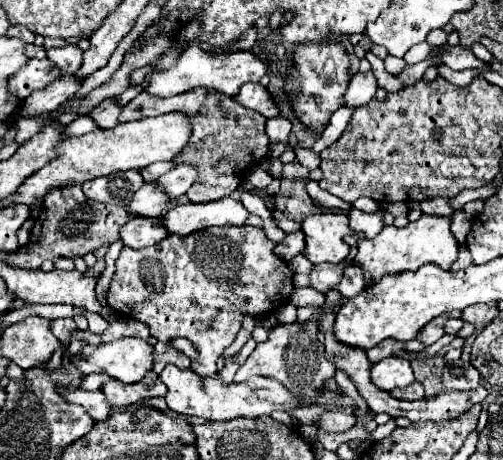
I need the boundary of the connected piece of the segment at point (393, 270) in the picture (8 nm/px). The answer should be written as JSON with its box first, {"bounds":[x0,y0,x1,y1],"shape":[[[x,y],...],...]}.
{"bounds":[355,216,459,284],"shape":[[[421,216],[415,222],[409,222],[405,228],[395,228],[395,226],[385,226],[381,230],[381,234],[373,240],[361,238],[357,242],[357,256],[355,262],[361,264],[363,276],[365,276],[365,284],[373,284],[379,282],[385,274],[399,274],[405,270],[419,270],[423,264],[435,264],[443,270],[449,270],[451,264],[457,260],[459,256],[459,248],[457,248],[457,240],[449,230],[451,220],[445,216]]]}

